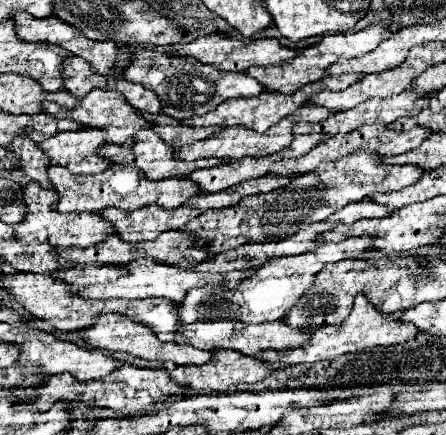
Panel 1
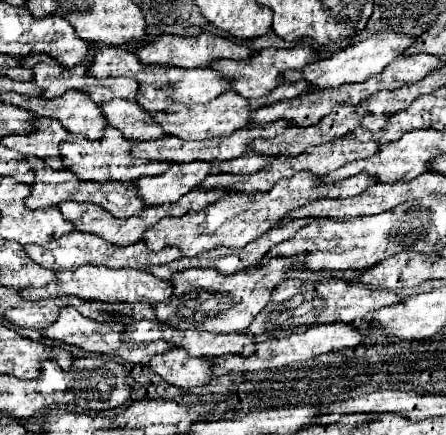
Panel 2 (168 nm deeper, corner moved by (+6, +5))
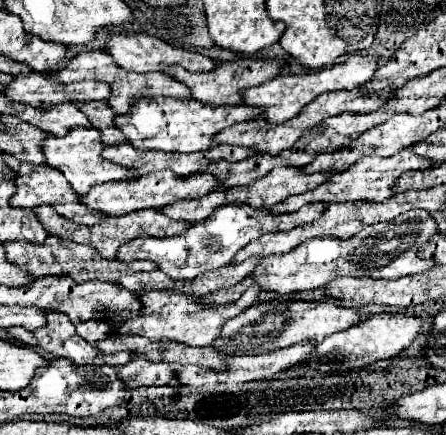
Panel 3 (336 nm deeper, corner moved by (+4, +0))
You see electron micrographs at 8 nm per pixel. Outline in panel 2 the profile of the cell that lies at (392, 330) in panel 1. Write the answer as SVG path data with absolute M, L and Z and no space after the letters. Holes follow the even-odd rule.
M333 322L333 324L317 324L307 328L301 334L291 334L289 338L271 338L267 342L259 344L259 350L251 354L251 366L261 368L281 368L281 366L289 366L295 362L305 362L309 358L317 358L321 354L327 352L337 352L343 348L353 348L357 344L361 344L365 340L365 334L361 330L357 330L353 324L345 324L345 322Z

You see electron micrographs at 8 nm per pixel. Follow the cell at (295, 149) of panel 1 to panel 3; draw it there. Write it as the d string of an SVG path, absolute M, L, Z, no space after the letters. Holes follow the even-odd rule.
M155 171L151 175L143 175L137 181L115 181L115 183L101 183L99 187L91 187L87 195L79 197L79 203L89 207L91 211L115 217L127 215L139 209L161 209L177 199L199 199L211 193L217 187L213 175L191 175L191 177L175 177L173 171Z

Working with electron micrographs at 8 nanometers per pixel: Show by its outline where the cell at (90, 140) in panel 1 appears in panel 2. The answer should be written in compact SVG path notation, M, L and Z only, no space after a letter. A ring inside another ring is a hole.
M39 118L37 130L33 134L6 136L3 144L21 154L33 154L37 158L43 158L49 166L63 170L59 144L67 136L69 132L61 128L61 122L55 122L55 118Z

